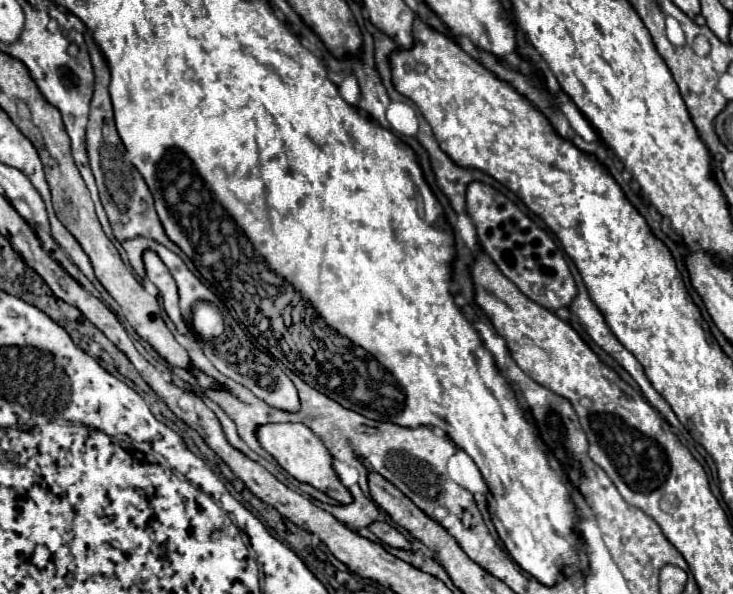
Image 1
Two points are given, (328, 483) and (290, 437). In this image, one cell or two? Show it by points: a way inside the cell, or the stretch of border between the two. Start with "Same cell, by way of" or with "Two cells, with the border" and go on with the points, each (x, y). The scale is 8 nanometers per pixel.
Same cell, by way of (308, 459)

